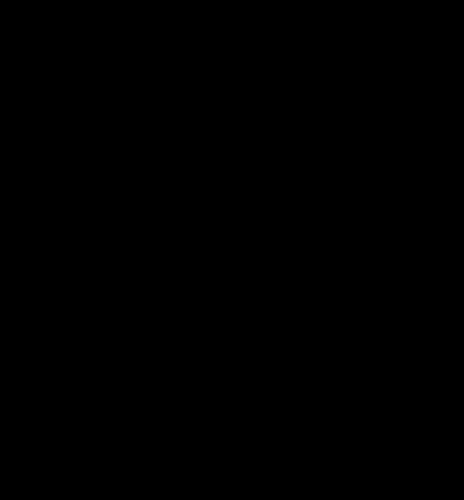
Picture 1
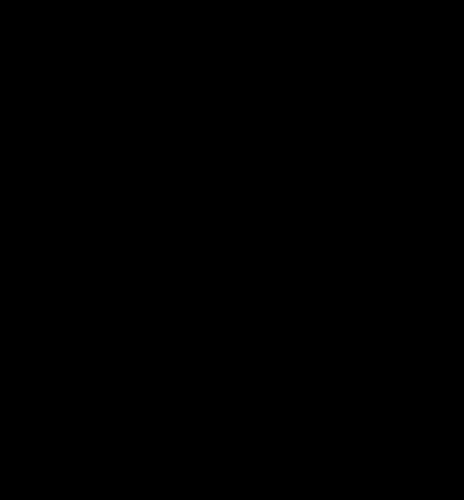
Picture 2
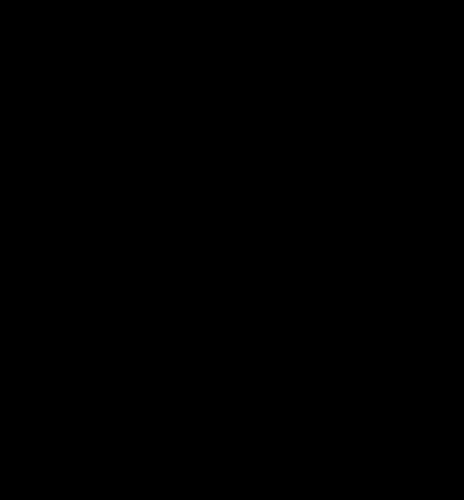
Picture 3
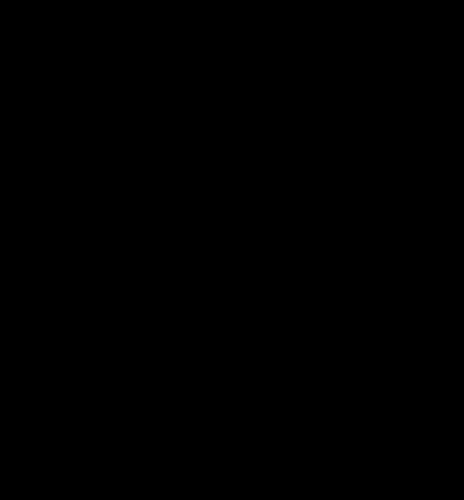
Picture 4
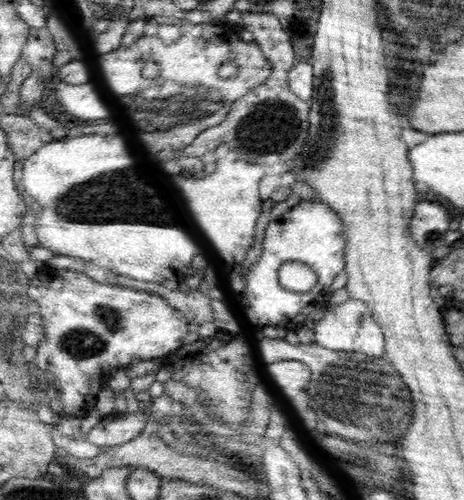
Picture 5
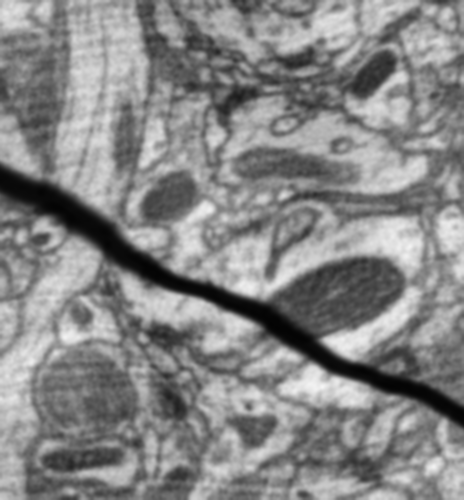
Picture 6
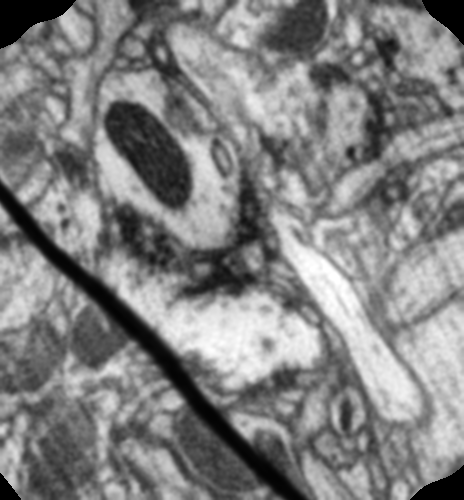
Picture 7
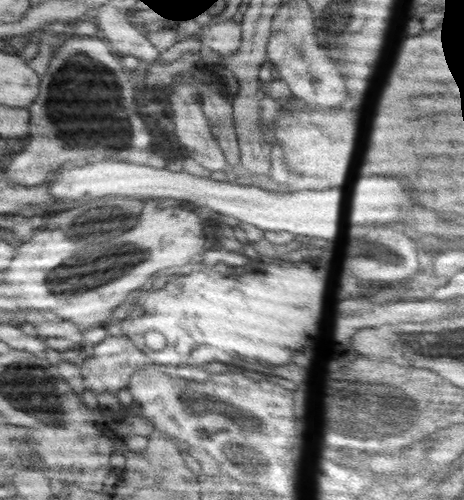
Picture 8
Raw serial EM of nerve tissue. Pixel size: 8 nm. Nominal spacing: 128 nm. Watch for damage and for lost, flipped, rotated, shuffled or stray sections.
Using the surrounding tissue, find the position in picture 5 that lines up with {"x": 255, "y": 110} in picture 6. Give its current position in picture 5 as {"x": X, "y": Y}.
{"x": 192, "y": 44}

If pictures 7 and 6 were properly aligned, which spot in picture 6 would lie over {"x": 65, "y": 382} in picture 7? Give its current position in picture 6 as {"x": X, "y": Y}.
{"x": 209, "y": 491}

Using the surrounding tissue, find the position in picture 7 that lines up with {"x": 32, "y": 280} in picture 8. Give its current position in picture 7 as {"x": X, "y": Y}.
{"x": 106, "y": 91}

